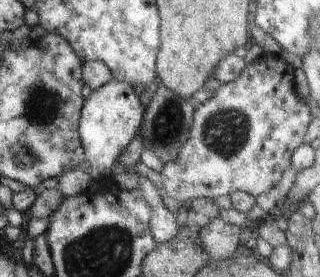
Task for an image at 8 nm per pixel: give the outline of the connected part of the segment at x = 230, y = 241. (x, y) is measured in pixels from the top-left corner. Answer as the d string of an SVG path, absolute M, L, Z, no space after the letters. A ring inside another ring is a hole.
M218 217L200 229L202 247L212 261L227 260L236 251L241 239L241 227Z

